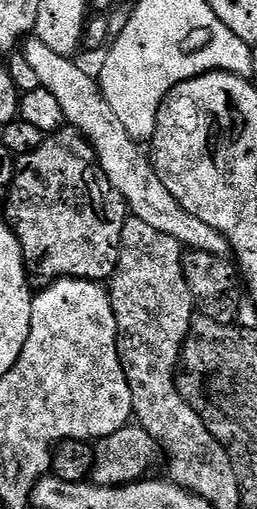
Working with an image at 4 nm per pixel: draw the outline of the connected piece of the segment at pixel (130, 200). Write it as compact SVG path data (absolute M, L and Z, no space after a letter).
M35 38L23 41L22 53L30 62L31 69L38 74L40 87L50 90L50 94L58 98L65 125L75 128L87 138L88 145L96 152L106 178L110 178L114 190L122 194L122 198L128 204L129 213L135 219L146 222L146 226L159 230L162 234L170 234L170 238L176 239L185 249L202 250L206 254L215 256L229 255L228 239L218 234L214 226L206 226L202 218L194 218L194 214L190 214L190 210L183 208L174 198L174 194L170 194L170 190L162 186L145 149L144 152L140 149L143 147L133 140L126 126L122 126L118 114L114 114L110 102L106 102L97 77L85 75L83 71L78 70L73 57L54 54L54 50L46 46L46 42Z

